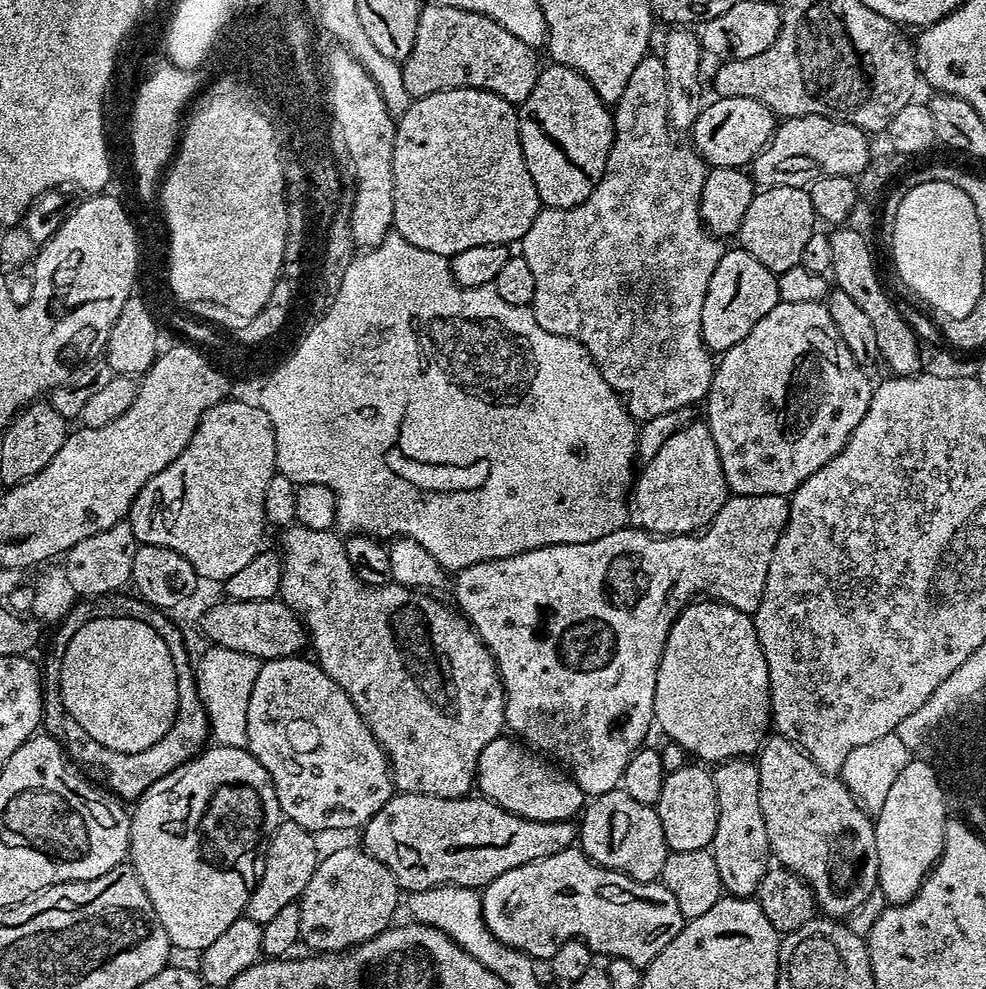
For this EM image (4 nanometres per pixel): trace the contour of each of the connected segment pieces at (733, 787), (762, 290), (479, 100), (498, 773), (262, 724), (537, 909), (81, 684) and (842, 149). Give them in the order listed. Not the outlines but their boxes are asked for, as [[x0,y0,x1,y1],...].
[[710,758,770,898],[702,246,781,354],[392,88,542,258],[479,738,585,822],[246,654,394,834],[483,847,685,966],[60,618,182,752],[750,114,874,189]]

